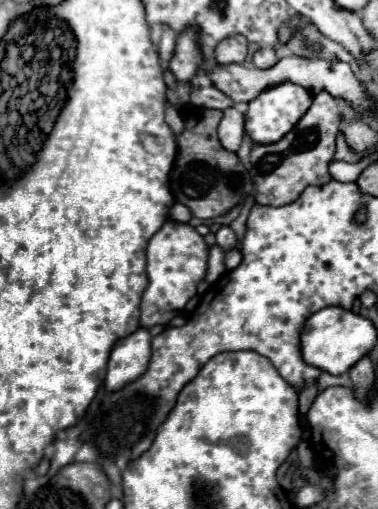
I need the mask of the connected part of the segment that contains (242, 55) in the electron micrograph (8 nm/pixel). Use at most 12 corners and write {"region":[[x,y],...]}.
{"region":[[230,35],[216,45],[214,57],[222,65],[244,63],[244,35]]}

